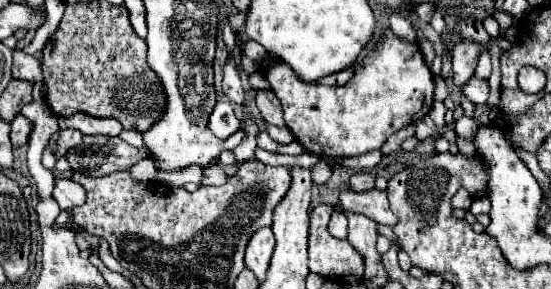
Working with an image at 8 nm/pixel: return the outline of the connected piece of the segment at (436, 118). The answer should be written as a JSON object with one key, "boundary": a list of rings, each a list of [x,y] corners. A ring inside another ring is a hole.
{"boundary":[[[435,103],[433,109],[431,109],[431,113],[429,113],[429,117],[431,117],[433,123],[437,125],[437,129],[443,129],[443,127],[445,127],[445,119],[443,119],[443,117],[445,117],[445,111],[447,111],[447,109],[445,109],[443,103]]]}

